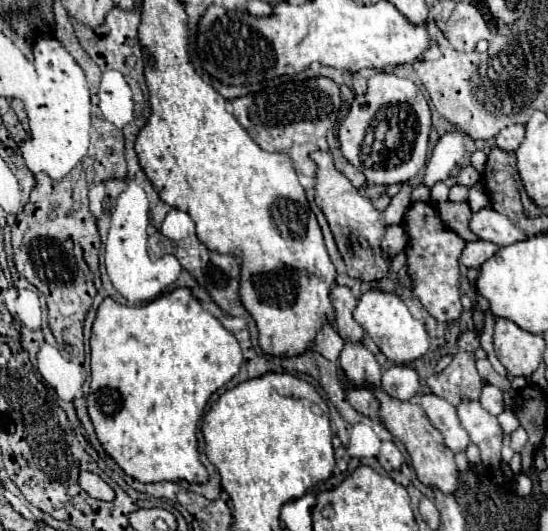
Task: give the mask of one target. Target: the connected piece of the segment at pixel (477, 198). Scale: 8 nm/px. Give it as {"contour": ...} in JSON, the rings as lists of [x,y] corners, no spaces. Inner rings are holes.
{"contour":[[[471,187],[471,191],[469,191],[469,207],[471,207],[471,211],[473,213],[477,213],[477,209],[489,209],[491,205],[489,205],[489,197],[483,193],[483,191],[479,191],[477,187]]]}

